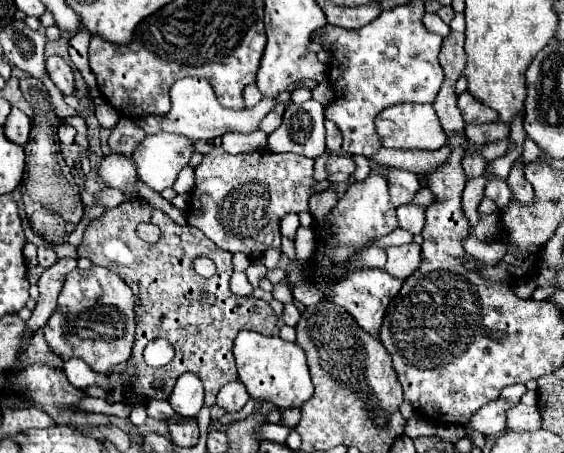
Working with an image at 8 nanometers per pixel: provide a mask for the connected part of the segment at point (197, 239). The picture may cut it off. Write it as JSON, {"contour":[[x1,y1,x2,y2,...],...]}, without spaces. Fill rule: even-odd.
{"contour":[[136,198,120,204,114,210,106,210,100,220,92,220,84,232,84,240,78,246,78,256,90,258,92,264,104,266,110,272,118,274,136,296,136,342,132,350,134,370,124,370,128,382,124,384,126,396,142,394,146,400,166,400,176,384,176,380,192,372,196,374,206,392,206,404,216,402,218,390,236,380,236,362,232,354,234,338,242,330,254,330,270,336,278,322,278,316,272,312,268,302,252,296,236,296,230,290,232,278,232,254,220,250,210,238,206,238,194,226,174,224,162,210,150,206,146,200],[140,222,156,224,162,230,162,238,156,244,144,242,136,236,136,226],[198,256,208,256,216,264,216,274,202,278,194,272,194,260],[206,290,208,296,200,298,198,292],[164,338,174,346,174,358,170,364,160,368,150,368,144,362,142,350,150,340],[154,382,162,382,160,388,154,388]]}

